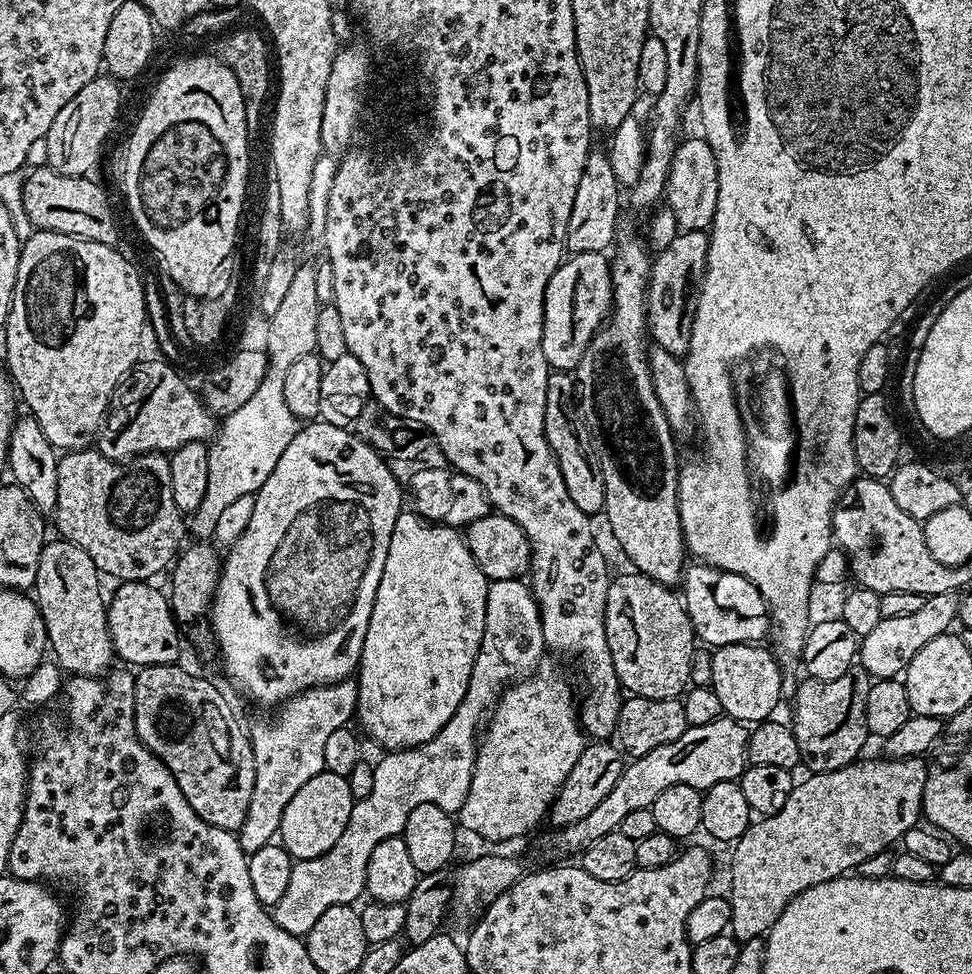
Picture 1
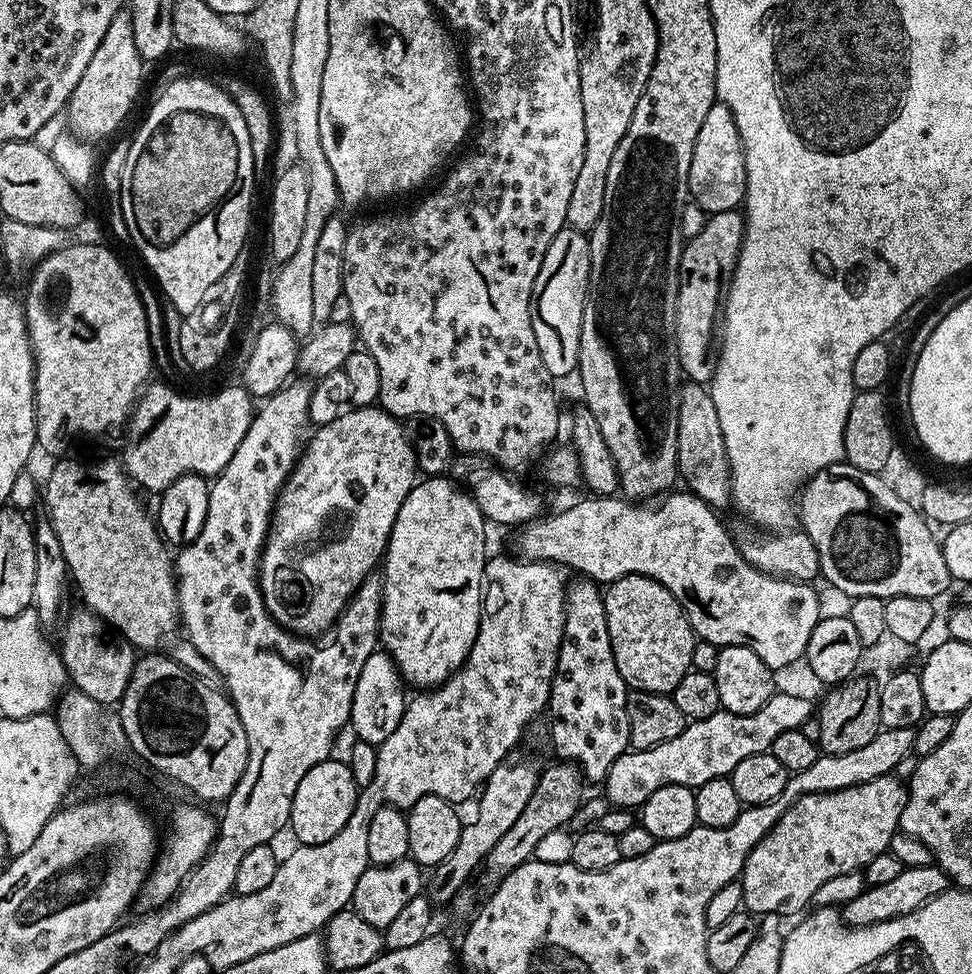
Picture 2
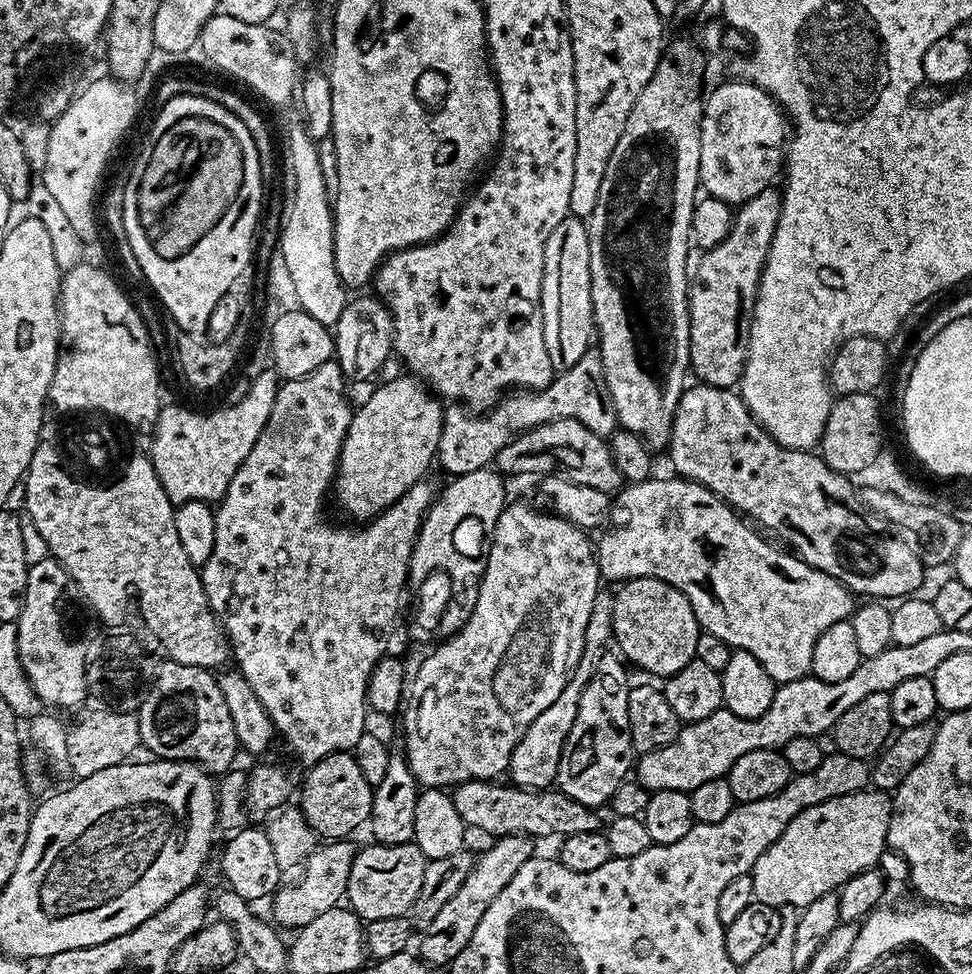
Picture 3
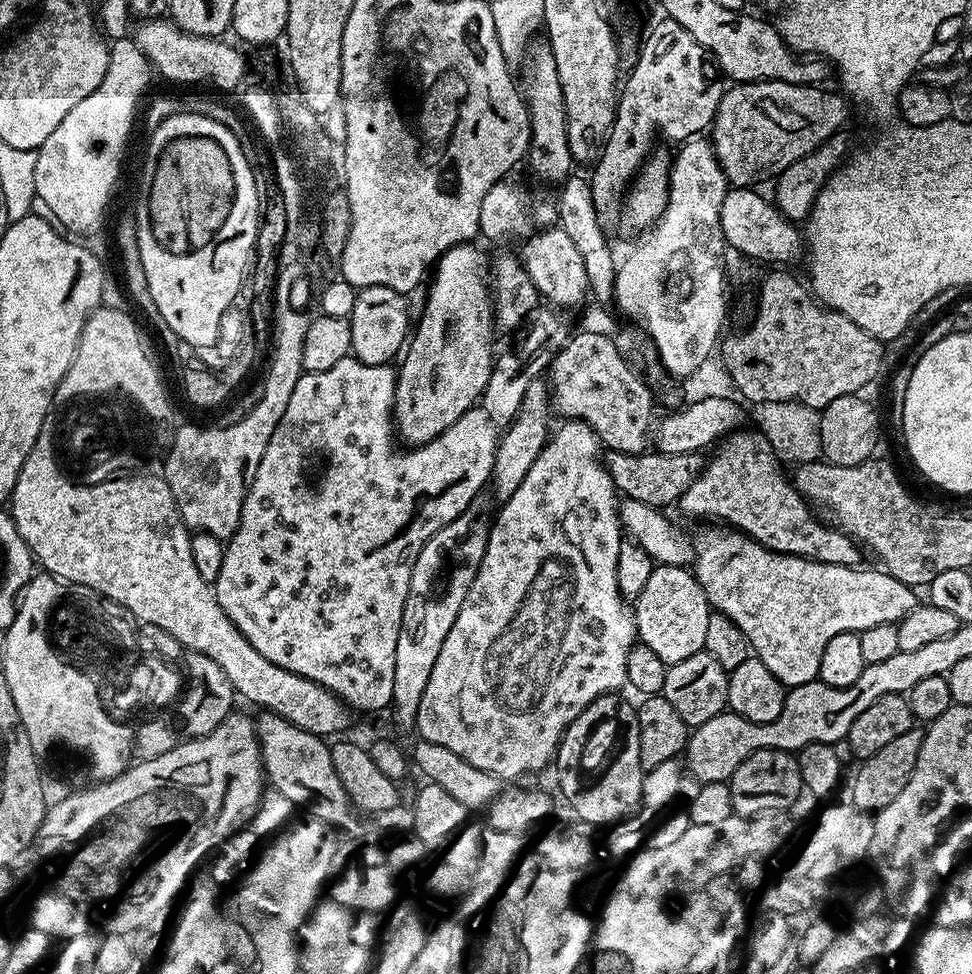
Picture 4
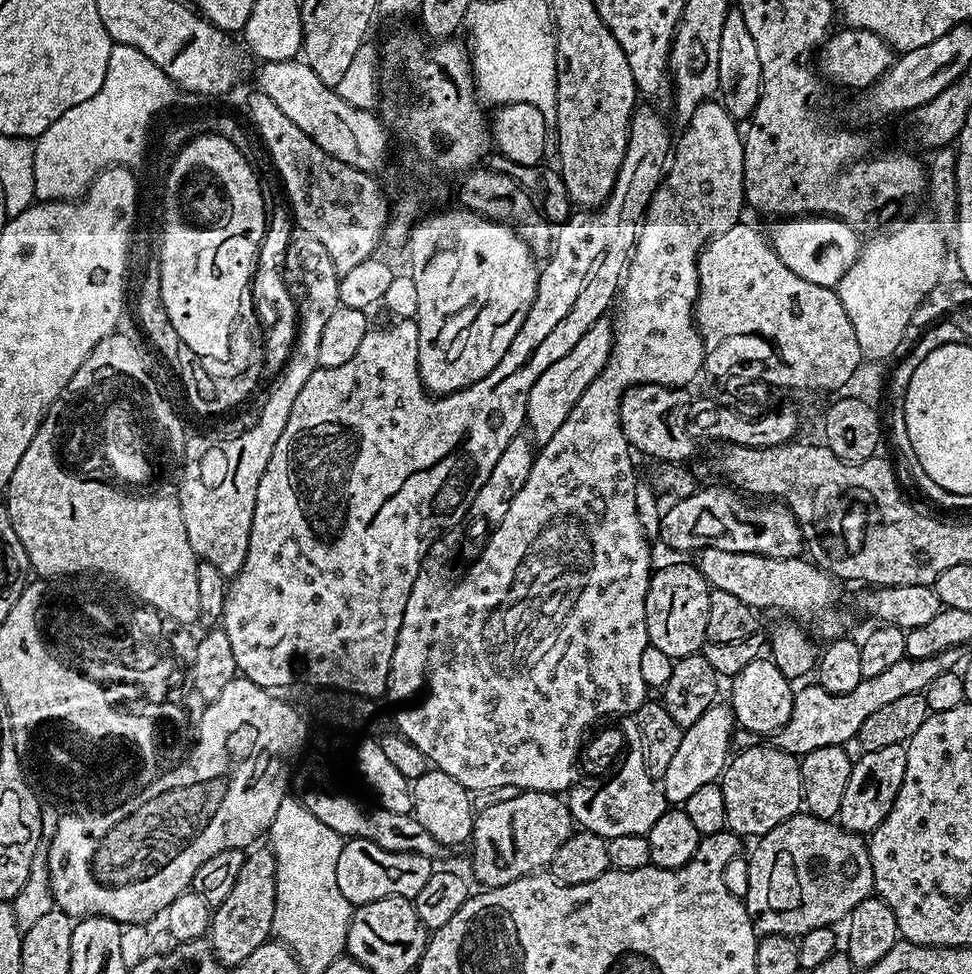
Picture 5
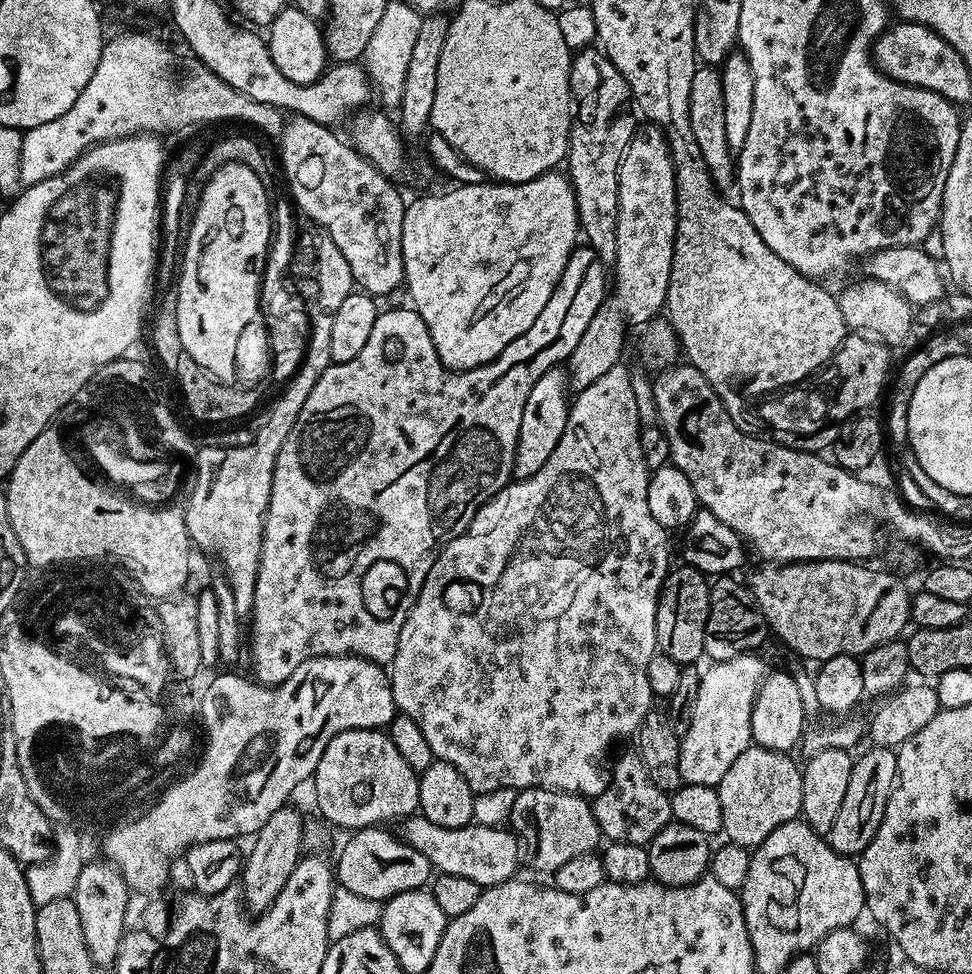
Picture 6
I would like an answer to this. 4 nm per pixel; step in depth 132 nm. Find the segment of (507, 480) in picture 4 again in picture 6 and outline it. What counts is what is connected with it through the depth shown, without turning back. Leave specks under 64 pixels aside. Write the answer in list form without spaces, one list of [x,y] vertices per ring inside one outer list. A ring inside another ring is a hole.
[[[655,124],[637,127],[620,163],[618,178],[618,222],[616,223],[616,281],[598,306],[586,334],[578,338],[578,346],[568,356],[566,371],[573,389],[590,386],[606,370],[621,363],[624,339],[628,336],[628,320],[643,312],[664,308],[670,282],[670,266],[676,241],[676,179],[670,158],[670,146],[664,131]]]

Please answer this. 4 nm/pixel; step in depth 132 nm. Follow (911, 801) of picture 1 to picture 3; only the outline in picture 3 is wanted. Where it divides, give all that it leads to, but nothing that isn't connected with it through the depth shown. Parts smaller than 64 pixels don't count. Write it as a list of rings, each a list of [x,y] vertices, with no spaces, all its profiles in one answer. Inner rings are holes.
[[[873,788],[827,799],[800,811],[754,862],[750,875],[755,899],[778,910],[783,904],[802,910],[816,898],[837,891],[854,874],[879,863],[887,847],[891,817],[891,795]]]

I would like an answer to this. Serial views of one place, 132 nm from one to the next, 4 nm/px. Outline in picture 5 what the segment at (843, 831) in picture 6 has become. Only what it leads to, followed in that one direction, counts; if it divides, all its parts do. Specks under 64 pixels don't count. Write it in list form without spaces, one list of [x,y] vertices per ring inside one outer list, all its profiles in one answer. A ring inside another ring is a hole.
[[[905,745],[885,746],[882,750],[870,750],[850,770],[850,782],[846,782],[846,794],[842,794],[839,825],[848,832],[870,834],[890,814],[896,801],[902,778],[906,778]]]

